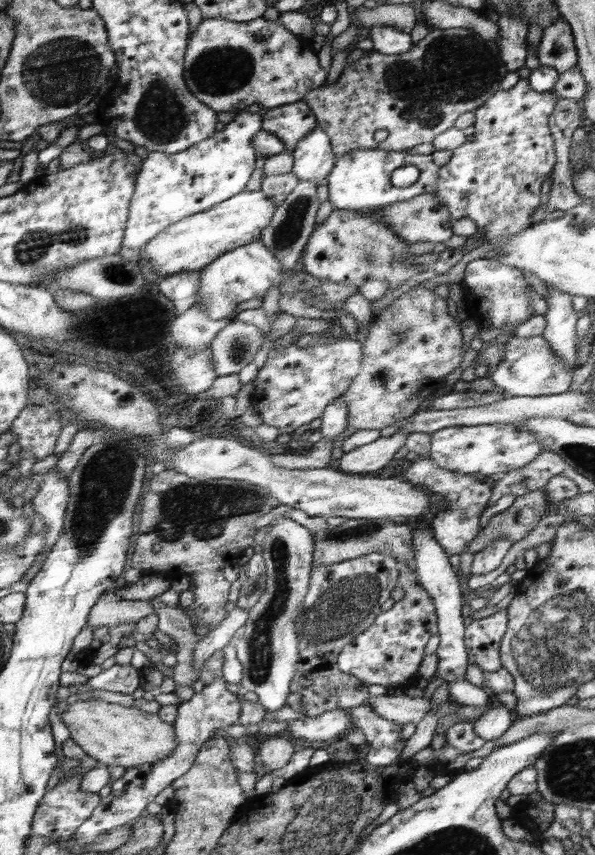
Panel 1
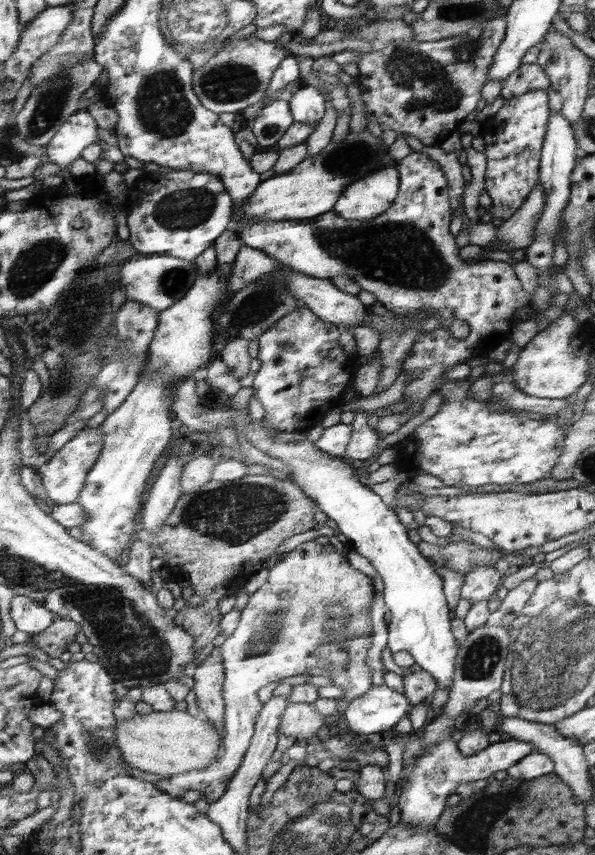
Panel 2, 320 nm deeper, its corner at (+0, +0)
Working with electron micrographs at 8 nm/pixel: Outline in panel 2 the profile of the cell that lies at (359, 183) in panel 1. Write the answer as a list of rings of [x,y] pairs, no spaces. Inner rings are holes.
[[[381,166],[380,170],[351,182],[338,198],[333,211],[348,221],[368,221],[393,206],[400,194],[400,171],[395,166]]]

